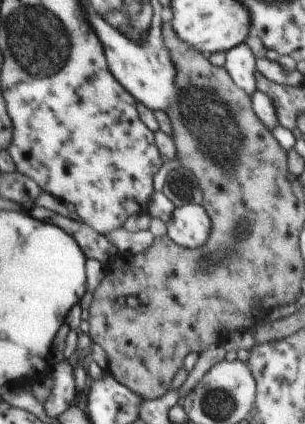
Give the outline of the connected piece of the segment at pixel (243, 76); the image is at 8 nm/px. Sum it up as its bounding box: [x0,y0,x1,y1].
[224,43,257,97]

